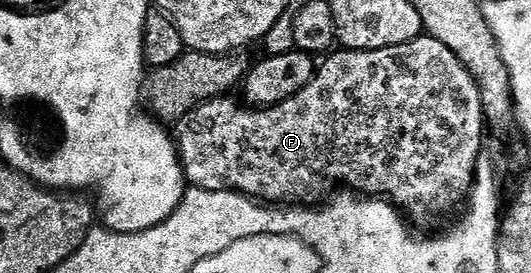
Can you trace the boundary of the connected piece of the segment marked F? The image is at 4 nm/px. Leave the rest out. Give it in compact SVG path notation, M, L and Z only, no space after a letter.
M427 34L382 50L356 52L336 50L325 64L321 63L317 67L316 75L306 87L295 92L290 99L284 100L281 104L269 104L257 110L243 103L240 105L238 101L231 100L233 97L227 94L198 105L179 125L181 128L180 136L178 135L178 151L184 179L191 187L203 188L206 192L243 192L244 195L261 202L308 202L311 201L311 196L318 195L327 184L344 184L340 186L347 186L363 195L390 199L403 213L409 217L412 215L416 220L432 220L436 214L452 211L465 199L473 185L475 166L482 144L479 144L479 134L466 120L470 104L465 94L473 93L475 88L471 74L456 57L455 52Z

